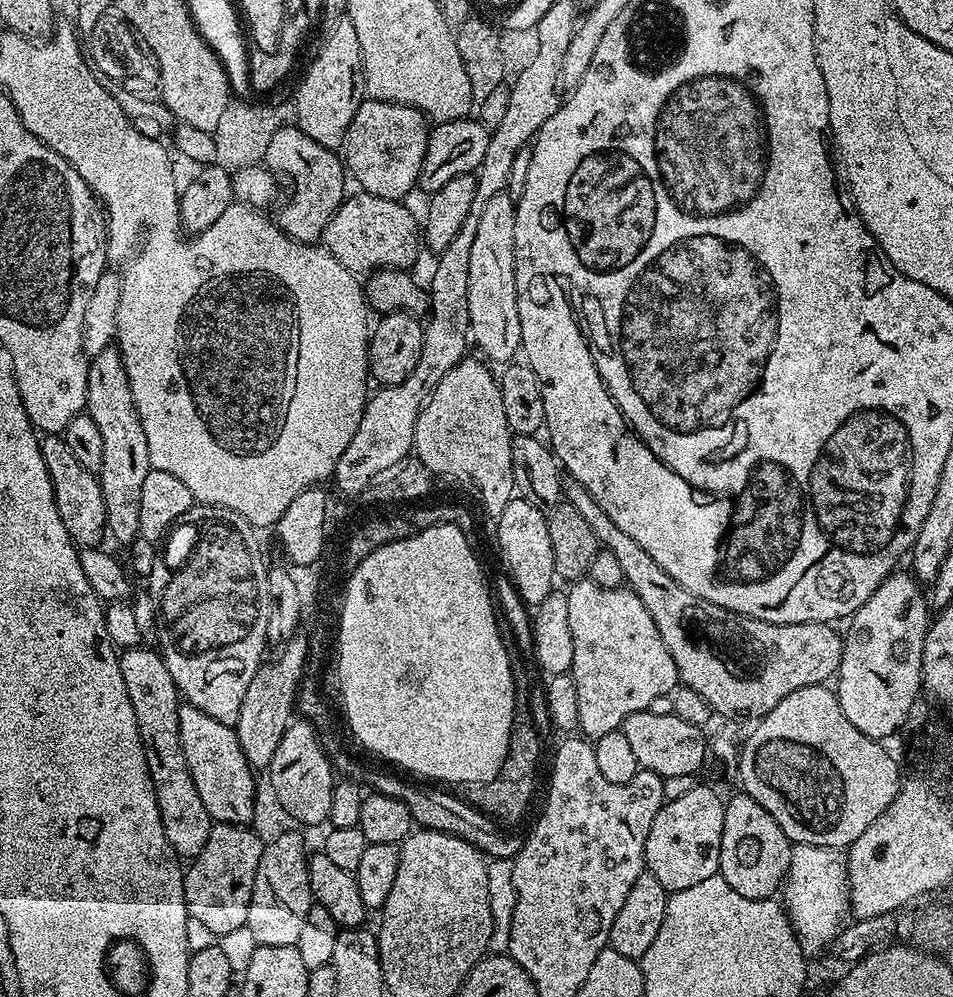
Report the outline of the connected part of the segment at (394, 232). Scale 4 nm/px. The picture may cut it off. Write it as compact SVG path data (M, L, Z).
M363 190L357 193L357 196L349 195L334 210L324 228L323 247L354 274L371 274L381 268L411 269L416 251L422 248L422 232L407 203L378 198Z

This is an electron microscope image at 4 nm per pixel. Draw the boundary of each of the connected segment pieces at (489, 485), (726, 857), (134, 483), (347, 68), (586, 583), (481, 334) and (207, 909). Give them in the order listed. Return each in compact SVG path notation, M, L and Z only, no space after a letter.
M465 358L462 362L458 362L454 366L454 370L450 370L450 374L446 374L442 378L442 382L438 382L438 386L433 388L431 396L425 402L424 408L418 414L418 422L416 423L416 443L414 445L414 455L416 459L422 461L428 468L429 472L440 476L457 476L460 480L465 480L468 484L476 487L476 492L480 495L480 500L484 503L486 511L492 515L492 518L498 518L502 514L502 510L506 510L506 506L514 499L516 492L516 479L514 478L514 466L512 465L512 437L513 432L509 430L506 422L506 410L502 410L502 394L497 377L492 376L492 372L487 368L489 365L483 359L472 360L473 358Z
M737 794L727 797L722 822L722 846L720 847L719 875L724 877L742 898L766 900L775 897L785 883L793 843L788 835L770 818L754 798Z
M109 346L89 359L86 414L94 426L98 426L98 434L102 434L102 466L98 479L102 498L106 502L106 532L123 546L130 546L140 536L142 482L146 482L146 474L153 467L119 347Z
M342 19L334 26L324 40L320 53L312 60L304 81L294 97L295 123L318 146L336 150L348 137L350 122L358 114L358 106L366 99L364 91L364 67L362 50L358 46L358 34L348 19Z
M581 578L567 589L568 605L570 606L570 626L571 633L574 634L574 662L572 663L572 671L570 673L572 680L576 684L578 690L578 700L580 702L579 731L585 737L595 738L602 734L610 734L617 731L623 725L624 719L635 712L642 712L651 709L658 698L669 695L677 687L680 675L674 664L674 658L670 656L664 642L662 634L658 632L658 626L654 624L654 618L650 616L650 610L646 608L642 602L642 598L627 586L618 588L604 588L601 584L596 584L591 578Z
M507 191L494 194L482 206L482 218L474 233L470 250L470 290L468 291L468 326L470 340L485 352L489 361L497 360L500 366L517 359L522 348L522 322L518 322L516 297L516 200Z
M213 823L212 832L206 838L206 846L197 856L191 857L189 866L184 872L184 901L188 907L191 919L202 922L206 930L212 932L213 937L219 938L230 934L234 930L245 927L247 911L250 908L250 898L254 890L254 874L258 870L258 862L264 853L265 841L259 840L252 833L253 829L239 824Z

